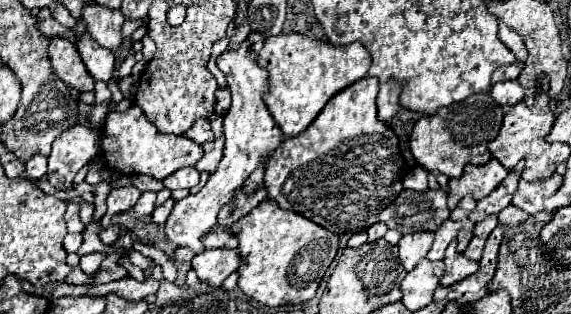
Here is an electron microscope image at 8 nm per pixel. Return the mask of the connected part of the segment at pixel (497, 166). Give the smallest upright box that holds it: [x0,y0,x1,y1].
[449,159,507,211]

